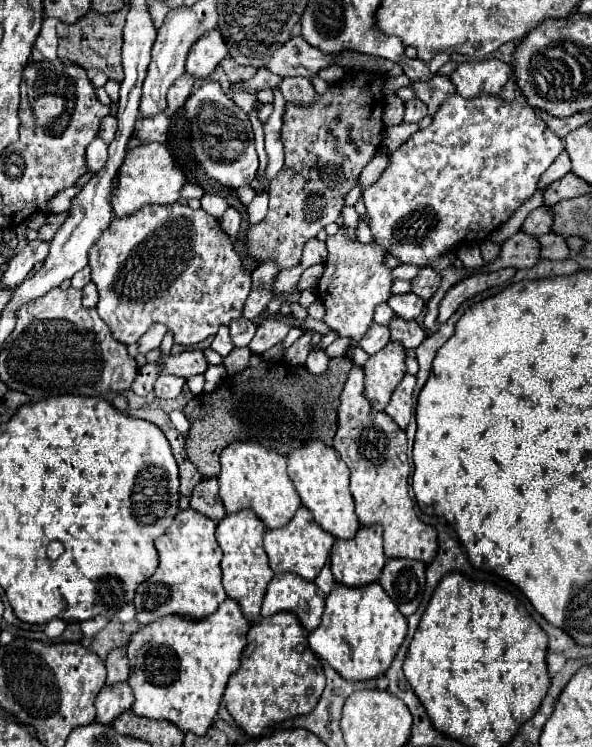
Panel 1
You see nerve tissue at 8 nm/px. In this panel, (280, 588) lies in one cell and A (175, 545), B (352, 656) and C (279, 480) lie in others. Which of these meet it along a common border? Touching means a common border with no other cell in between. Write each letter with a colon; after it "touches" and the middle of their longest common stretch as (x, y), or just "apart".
A: apart
B: touches (321, 617)
C: apart

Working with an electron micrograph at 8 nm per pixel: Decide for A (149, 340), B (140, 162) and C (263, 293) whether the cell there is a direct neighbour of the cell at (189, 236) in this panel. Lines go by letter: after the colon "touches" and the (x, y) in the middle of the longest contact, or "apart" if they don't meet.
A: touches (145, 334)
B: touches (142, 206)
C: touches (248, 294)

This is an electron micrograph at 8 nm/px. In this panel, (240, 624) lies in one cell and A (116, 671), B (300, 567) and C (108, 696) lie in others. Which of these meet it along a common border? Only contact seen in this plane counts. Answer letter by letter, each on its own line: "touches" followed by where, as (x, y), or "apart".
A: touches (128, 673)
B: apart
C: touches (132, 692)

